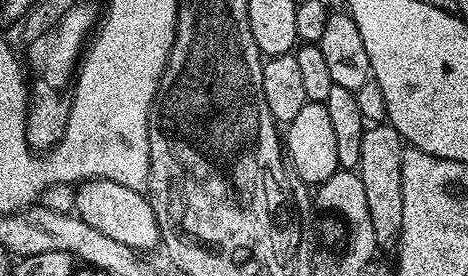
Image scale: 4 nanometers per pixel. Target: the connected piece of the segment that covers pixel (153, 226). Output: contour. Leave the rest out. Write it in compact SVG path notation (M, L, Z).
M96 176L82 182L75 191L74 212L82 221L89 223L89 227L97 227L97 231L102 231L112 239L117 239L117 243L125 243L125 247L133 247L137 251L151 249L154 245L156 248L160 244L157 217L153 215L151 202L140 190Z

